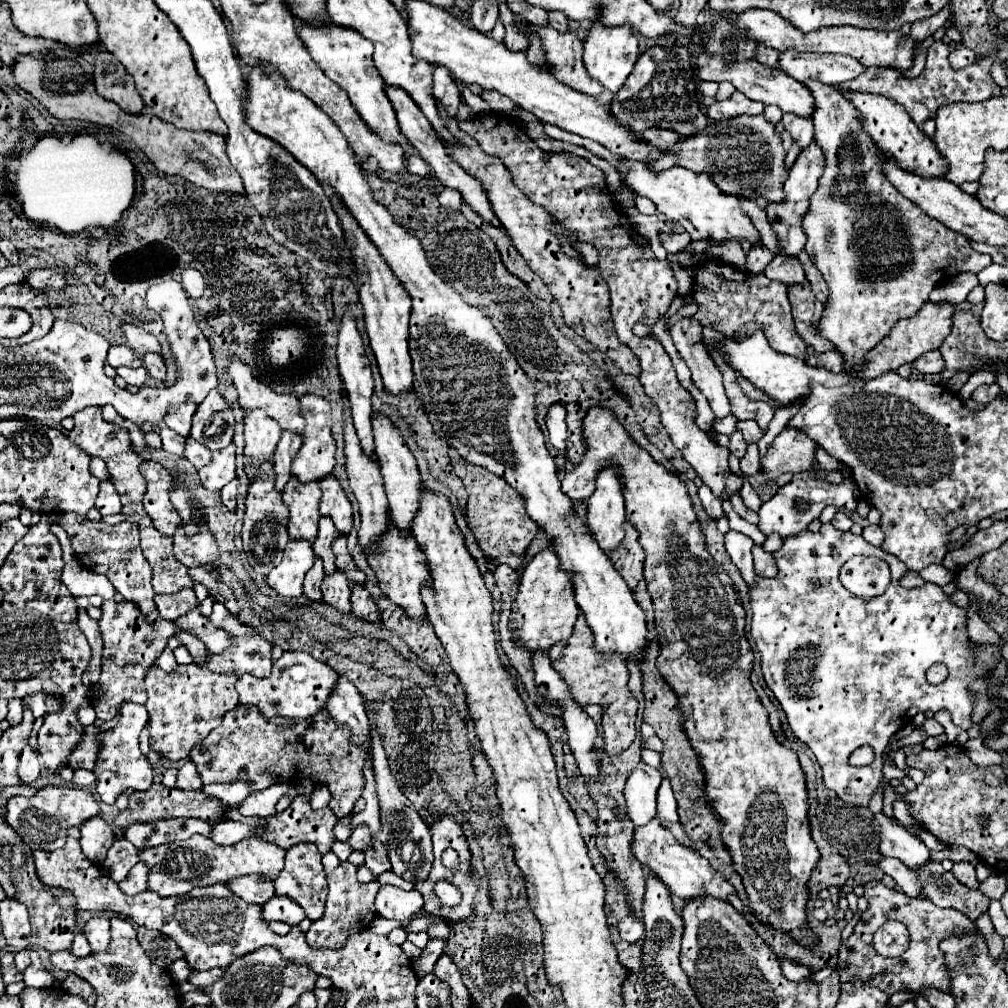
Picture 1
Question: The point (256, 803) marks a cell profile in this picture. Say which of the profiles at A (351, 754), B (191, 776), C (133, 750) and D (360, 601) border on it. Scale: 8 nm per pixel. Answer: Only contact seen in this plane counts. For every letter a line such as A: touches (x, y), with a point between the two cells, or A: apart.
A: touches (275, 783)
B: apart
C: apart
D: apart

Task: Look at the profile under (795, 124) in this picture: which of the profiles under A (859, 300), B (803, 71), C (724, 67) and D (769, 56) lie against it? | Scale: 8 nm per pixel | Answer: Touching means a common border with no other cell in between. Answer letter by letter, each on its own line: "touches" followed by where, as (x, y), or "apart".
A: touches (813, 129)
B: apart
C: touches (797, 115)
D: apart

